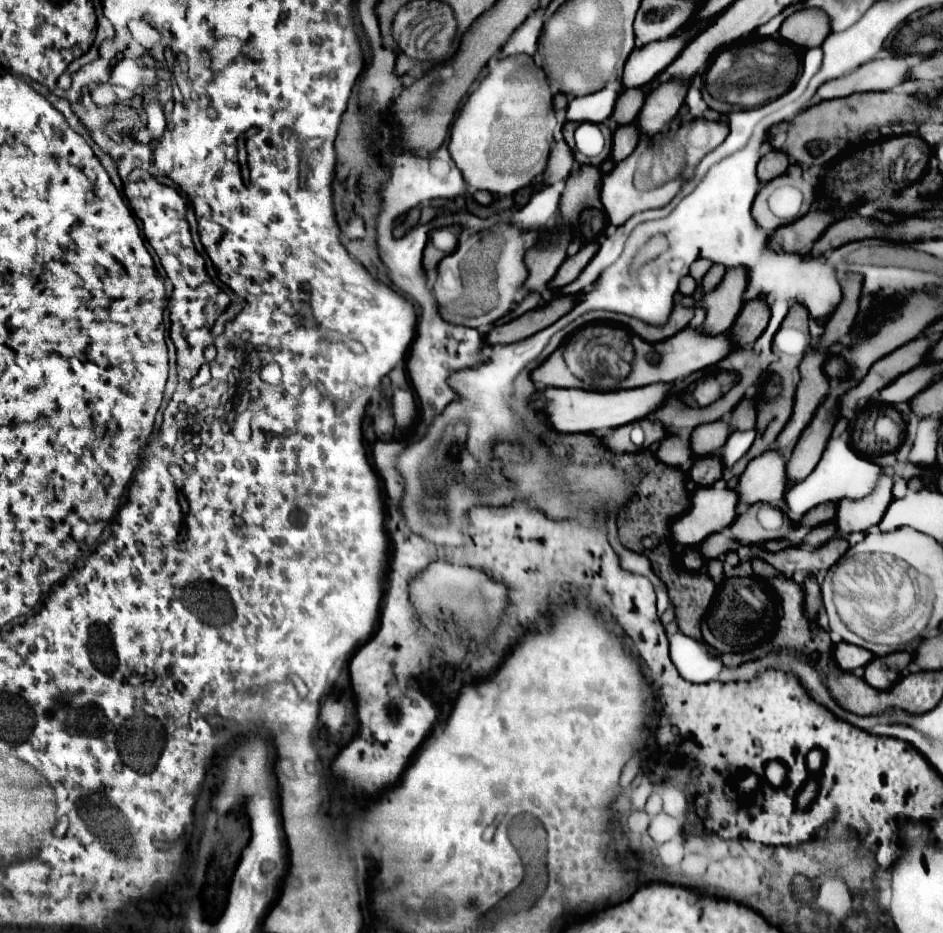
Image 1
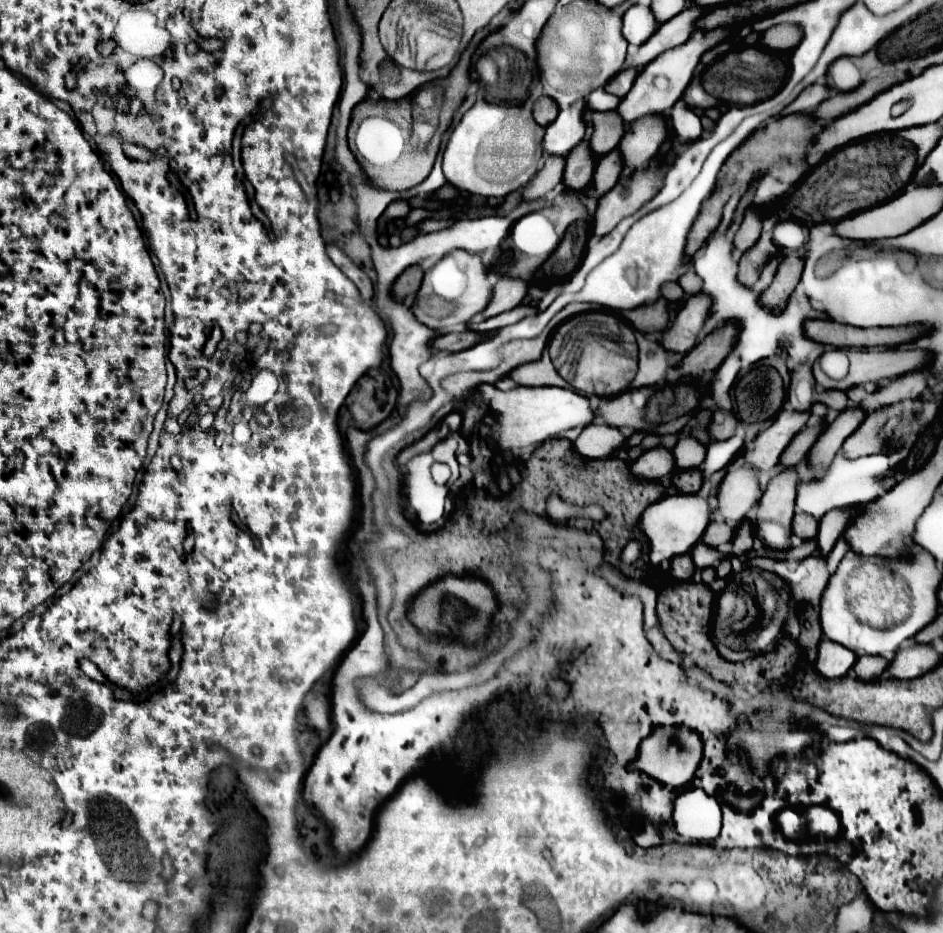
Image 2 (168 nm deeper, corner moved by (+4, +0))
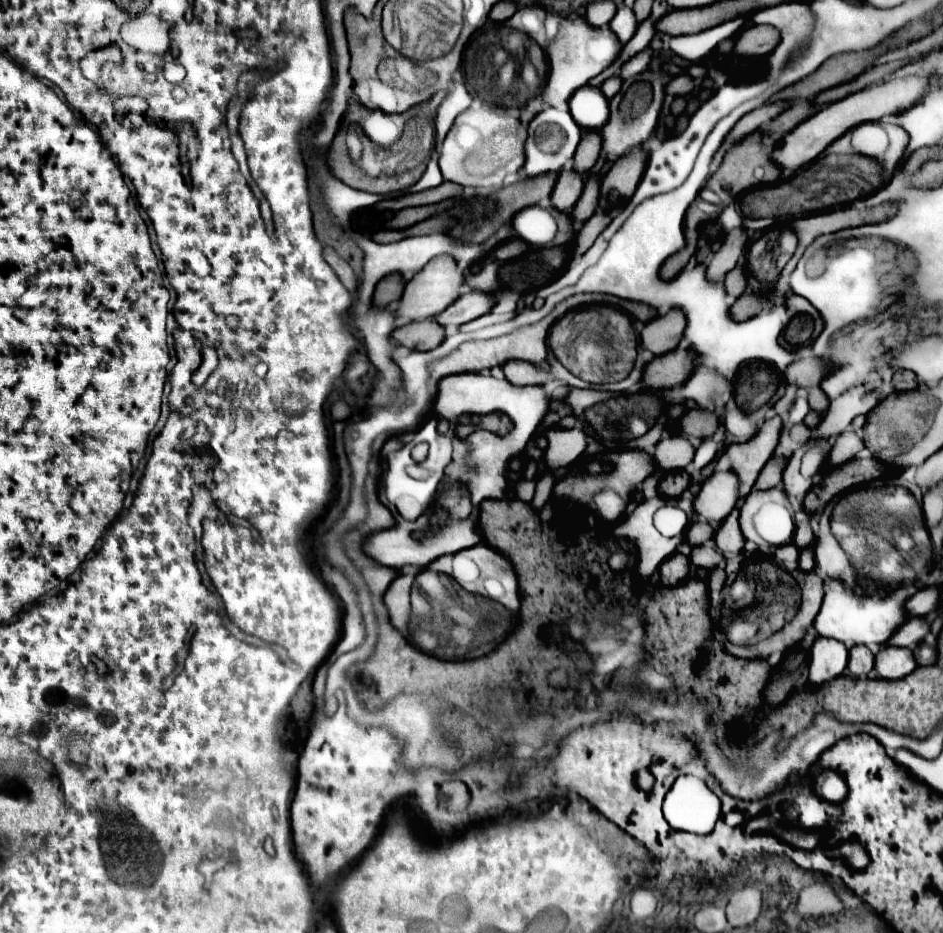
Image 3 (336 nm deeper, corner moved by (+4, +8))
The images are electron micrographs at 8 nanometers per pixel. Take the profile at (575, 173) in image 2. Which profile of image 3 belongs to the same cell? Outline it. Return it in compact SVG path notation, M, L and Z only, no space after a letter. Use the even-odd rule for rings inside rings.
M576 169L560 171L556 187L552 191L552 205L560 211L572 211L572 207L582 195L582 189L584 189L582 173L578 173Z

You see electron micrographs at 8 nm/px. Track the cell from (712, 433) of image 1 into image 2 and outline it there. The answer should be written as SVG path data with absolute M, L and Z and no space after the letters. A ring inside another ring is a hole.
M694 437L680 439L676 447L672 449L672 457L678 469L688 469L688 467L700 467L700 463L706 457L706 447L698 443Z

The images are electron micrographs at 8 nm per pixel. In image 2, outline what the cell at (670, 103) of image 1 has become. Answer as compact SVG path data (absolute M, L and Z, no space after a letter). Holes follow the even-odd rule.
M650 115L630 125L630 131L624 133L618 149L622 161L630 169L644 169L658 153L660 143L666 137L666 127L660 115Z

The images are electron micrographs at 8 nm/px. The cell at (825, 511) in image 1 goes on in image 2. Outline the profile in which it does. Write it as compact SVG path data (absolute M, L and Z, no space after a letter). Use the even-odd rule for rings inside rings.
M798 513L792 521L794 525L794 535L800 537L802 541L810 541L810 539L816 539L816 533L818 533L818 521L814 517L808 517L804 513Z

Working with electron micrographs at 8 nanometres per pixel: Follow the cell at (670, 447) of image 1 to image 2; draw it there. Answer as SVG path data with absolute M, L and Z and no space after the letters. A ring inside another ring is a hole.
M660 447L642 453L630 465L632 475L636 475L638 479L648 479L648 481L658 481L664 475L668 475L672 469L674 469L672 453L668 449L660 449Z

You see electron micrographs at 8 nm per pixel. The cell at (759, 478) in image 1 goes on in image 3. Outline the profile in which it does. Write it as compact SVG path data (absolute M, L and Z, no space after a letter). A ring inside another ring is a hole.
M718 471L708 477L694 497L696 515L708 519L708 523L718 529L728 513L736 507L740 499L740 479L734 471Z

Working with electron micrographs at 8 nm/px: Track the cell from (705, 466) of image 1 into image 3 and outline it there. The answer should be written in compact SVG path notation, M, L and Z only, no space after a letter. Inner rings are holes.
M680 469L680 471L670 471L660 479L660 495L664 497L680 497L690 485L690 475Z

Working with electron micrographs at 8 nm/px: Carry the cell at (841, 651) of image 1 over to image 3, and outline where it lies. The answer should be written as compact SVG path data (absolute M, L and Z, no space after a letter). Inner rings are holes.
M818 637L810 653L810 683L820 685L836 675L842 675L848 663L848 649L844 643L828 637Z

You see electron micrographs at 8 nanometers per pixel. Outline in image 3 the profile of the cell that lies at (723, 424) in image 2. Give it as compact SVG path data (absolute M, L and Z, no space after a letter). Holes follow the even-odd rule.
M692 409L688 411L682 419L680 419L680 427L682 433L688 435L696 435L702 439L708 439L716 433L716 429L720 427L720 417L712 411L702 411L702 409Z

